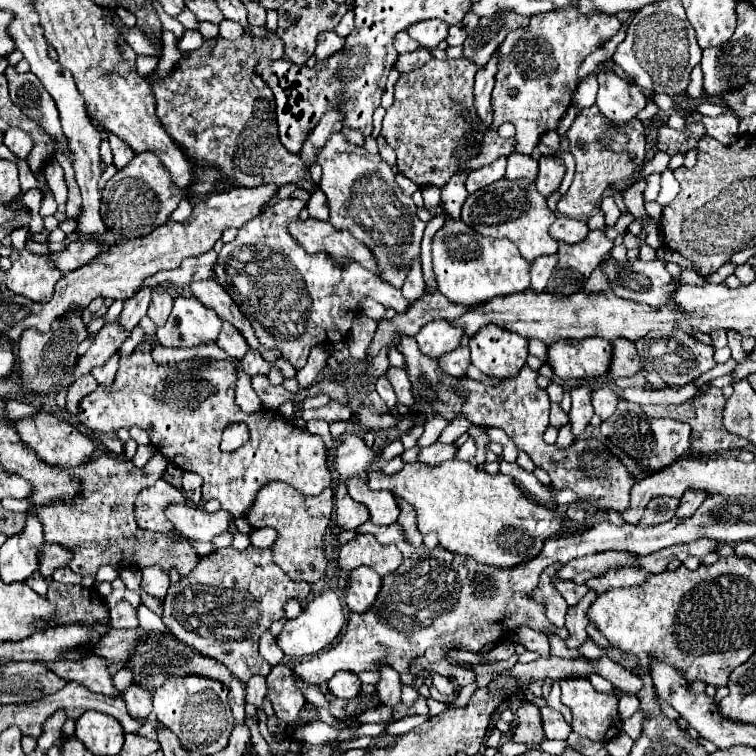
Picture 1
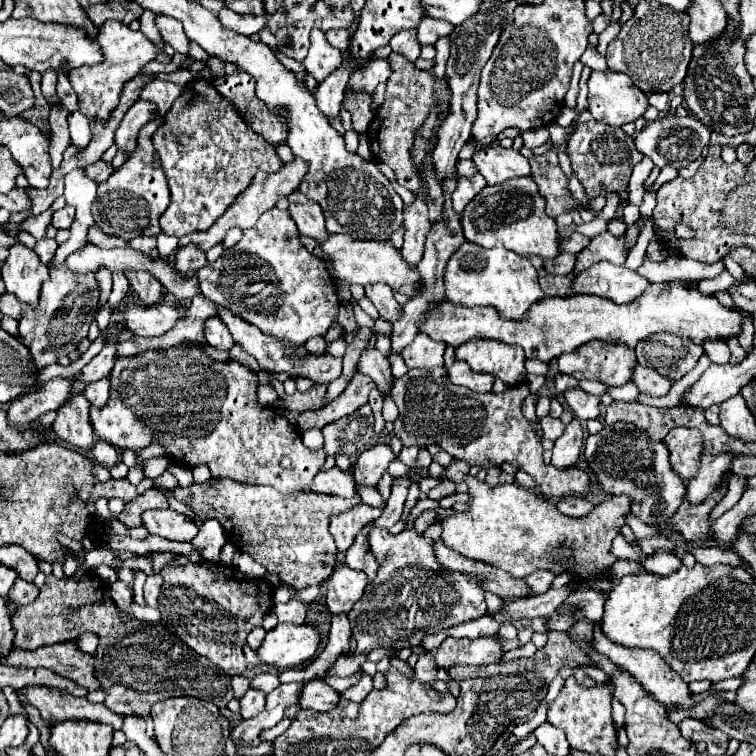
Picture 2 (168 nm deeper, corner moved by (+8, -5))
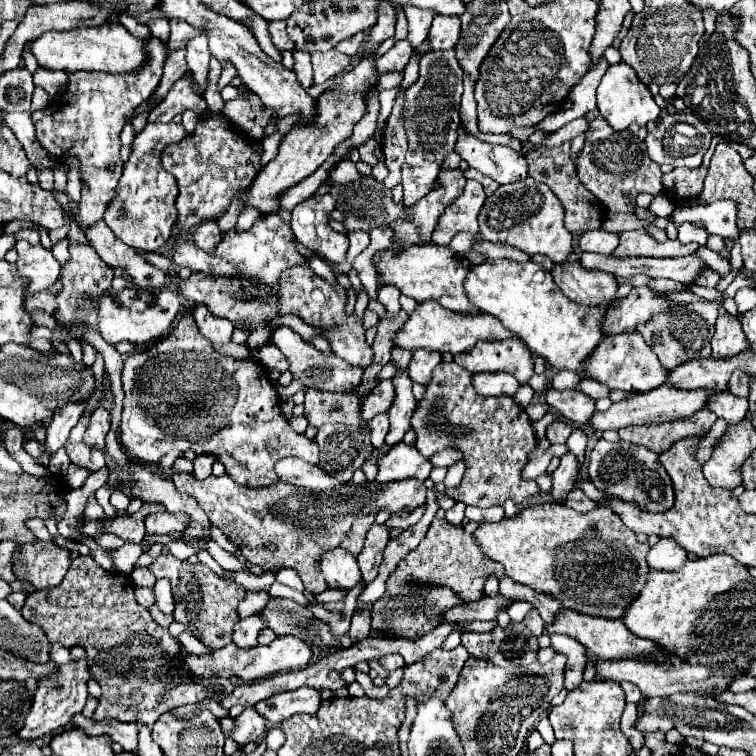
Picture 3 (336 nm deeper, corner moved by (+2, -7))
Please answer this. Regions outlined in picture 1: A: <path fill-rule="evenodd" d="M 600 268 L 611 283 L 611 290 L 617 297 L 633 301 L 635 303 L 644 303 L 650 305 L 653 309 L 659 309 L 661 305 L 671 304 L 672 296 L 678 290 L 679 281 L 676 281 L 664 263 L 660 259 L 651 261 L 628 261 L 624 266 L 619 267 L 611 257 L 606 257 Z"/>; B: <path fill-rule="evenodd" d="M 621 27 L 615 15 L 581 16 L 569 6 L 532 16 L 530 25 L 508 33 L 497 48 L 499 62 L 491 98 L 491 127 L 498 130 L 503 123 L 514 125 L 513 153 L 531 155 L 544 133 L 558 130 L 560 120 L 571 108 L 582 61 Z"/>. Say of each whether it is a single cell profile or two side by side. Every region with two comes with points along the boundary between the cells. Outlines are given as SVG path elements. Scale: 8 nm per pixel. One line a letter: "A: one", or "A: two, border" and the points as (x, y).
A: one
B: one

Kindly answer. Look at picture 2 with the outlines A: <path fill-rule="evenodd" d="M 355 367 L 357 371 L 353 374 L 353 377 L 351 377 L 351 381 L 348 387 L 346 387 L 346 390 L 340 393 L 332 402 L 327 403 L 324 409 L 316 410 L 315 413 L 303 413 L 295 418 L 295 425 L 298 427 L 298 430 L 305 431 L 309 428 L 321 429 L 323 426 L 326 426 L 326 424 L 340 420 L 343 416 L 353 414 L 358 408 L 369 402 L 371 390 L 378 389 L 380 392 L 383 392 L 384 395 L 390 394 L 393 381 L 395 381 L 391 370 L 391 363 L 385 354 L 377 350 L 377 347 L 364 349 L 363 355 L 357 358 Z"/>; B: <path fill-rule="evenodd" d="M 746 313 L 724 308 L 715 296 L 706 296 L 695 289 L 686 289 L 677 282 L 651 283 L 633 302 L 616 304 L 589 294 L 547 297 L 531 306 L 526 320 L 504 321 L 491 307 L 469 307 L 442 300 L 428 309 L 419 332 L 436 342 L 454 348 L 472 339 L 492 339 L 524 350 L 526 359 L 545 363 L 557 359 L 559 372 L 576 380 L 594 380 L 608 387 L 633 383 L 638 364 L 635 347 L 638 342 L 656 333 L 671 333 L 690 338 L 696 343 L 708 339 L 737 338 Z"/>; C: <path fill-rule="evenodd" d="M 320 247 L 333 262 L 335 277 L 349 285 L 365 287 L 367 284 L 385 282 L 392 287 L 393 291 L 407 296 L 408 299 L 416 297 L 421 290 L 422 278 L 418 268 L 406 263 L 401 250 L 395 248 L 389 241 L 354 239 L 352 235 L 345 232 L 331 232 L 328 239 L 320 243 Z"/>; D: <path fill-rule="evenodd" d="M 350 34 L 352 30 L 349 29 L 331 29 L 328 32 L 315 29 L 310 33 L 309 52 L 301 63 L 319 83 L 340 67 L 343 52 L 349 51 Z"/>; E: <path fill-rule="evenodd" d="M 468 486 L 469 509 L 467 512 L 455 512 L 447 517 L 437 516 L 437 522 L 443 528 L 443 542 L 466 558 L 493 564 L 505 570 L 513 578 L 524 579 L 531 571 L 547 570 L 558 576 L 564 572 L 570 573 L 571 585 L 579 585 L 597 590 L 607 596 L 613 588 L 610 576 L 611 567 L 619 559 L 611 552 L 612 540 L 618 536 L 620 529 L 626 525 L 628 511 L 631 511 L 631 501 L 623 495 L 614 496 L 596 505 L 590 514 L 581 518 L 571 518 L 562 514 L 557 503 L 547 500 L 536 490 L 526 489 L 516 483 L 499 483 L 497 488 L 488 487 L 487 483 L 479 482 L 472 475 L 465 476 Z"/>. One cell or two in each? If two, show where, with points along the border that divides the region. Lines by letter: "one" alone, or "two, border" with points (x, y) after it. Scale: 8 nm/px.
A: two, border (357, 371), (367, 375), (377, 388)
B: two, border (634, 349), (619, 342), (591, 339), (572, 351), (563, 353), (557, 359)
C: one
D: two, border (325, 32), (324, 35), (327, 40), (342, 53)
E: one

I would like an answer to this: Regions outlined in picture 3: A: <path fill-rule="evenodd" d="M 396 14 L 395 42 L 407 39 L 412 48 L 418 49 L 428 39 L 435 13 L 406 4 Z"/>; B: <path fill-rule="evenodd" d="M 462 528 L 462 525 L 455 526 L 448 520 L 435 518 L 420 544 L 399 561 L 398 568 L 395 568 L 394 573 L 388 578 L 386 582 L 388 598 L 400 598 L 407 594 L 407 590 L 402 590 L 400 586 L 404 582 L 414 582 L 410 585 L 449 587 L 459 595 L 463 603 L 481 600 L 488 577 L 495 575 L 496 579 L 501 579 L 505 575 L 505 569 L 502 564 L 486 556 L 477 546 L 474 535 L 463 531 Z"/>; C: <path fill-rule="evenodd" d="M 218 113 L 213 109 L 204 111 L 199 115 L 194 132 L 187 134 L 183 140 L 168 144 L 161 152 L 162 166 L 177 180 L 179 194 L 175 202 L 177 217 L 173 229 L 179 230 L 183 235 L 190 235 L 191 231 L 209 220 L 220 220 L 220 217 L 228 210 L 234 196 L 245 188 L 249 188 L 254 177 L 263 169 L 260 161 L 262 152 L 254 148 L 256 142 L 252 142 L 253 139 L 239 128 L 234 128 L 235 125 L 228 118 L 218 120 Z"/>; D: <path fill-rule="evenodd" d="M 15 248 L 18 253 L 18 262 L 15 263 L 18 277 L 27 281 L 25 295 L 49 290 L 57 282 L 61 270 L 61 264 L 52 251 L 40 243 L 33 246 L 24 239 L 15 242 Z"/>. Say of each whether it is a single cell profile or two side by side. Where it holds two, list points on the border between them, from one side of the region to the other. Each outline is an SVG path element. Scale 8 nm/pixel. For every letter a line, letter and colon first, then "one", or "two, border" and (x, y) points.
A: two, border (402, 7), (407, 19), (407, 38)
B: one
C: one
D: one

